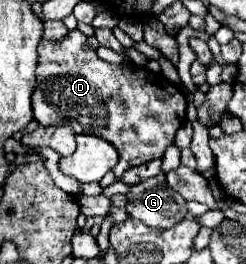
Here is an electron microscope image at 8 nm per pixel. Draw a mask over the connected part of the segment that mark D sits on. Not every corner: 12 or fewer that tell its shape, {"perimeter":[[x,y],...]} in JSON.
{"perimeter":[[40,41],[32,109],[114,145],[120,177],[162,159],[186,95],[102,61]]}

